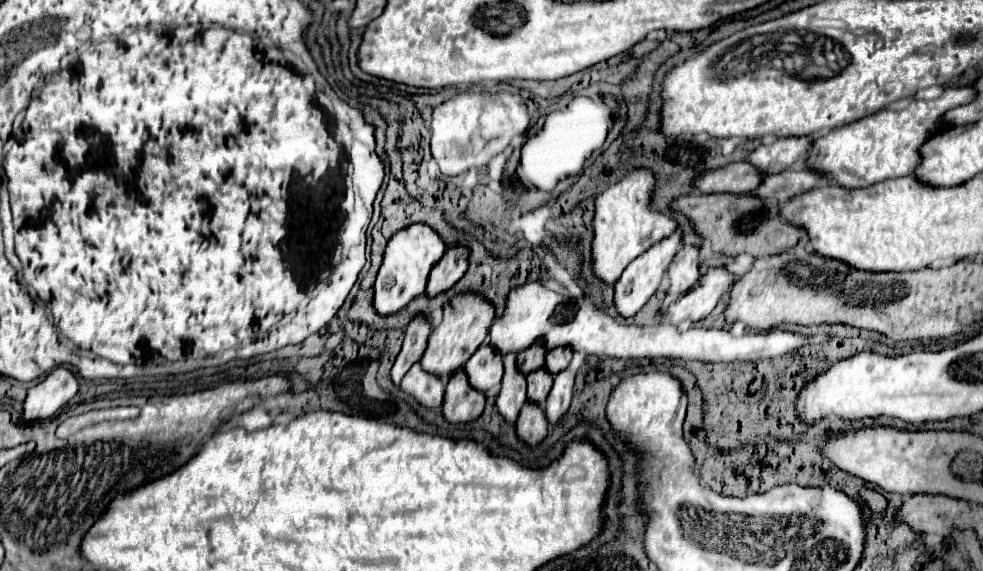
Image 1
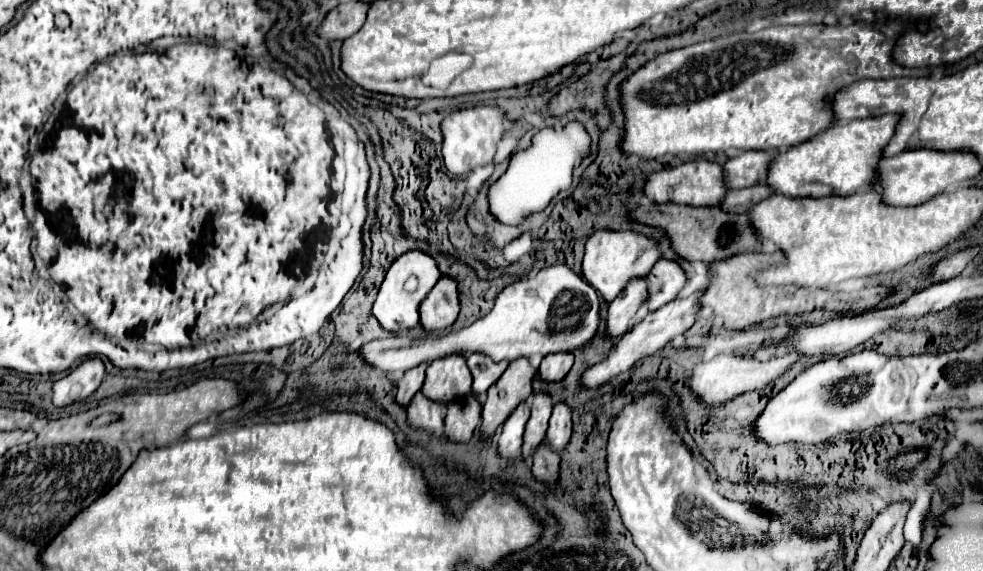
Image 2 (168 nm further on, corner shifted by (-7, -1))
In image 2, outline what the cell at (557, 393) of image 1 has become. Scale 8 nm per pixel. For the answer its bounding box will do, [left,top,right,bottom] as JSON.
[546,403,572,451]

